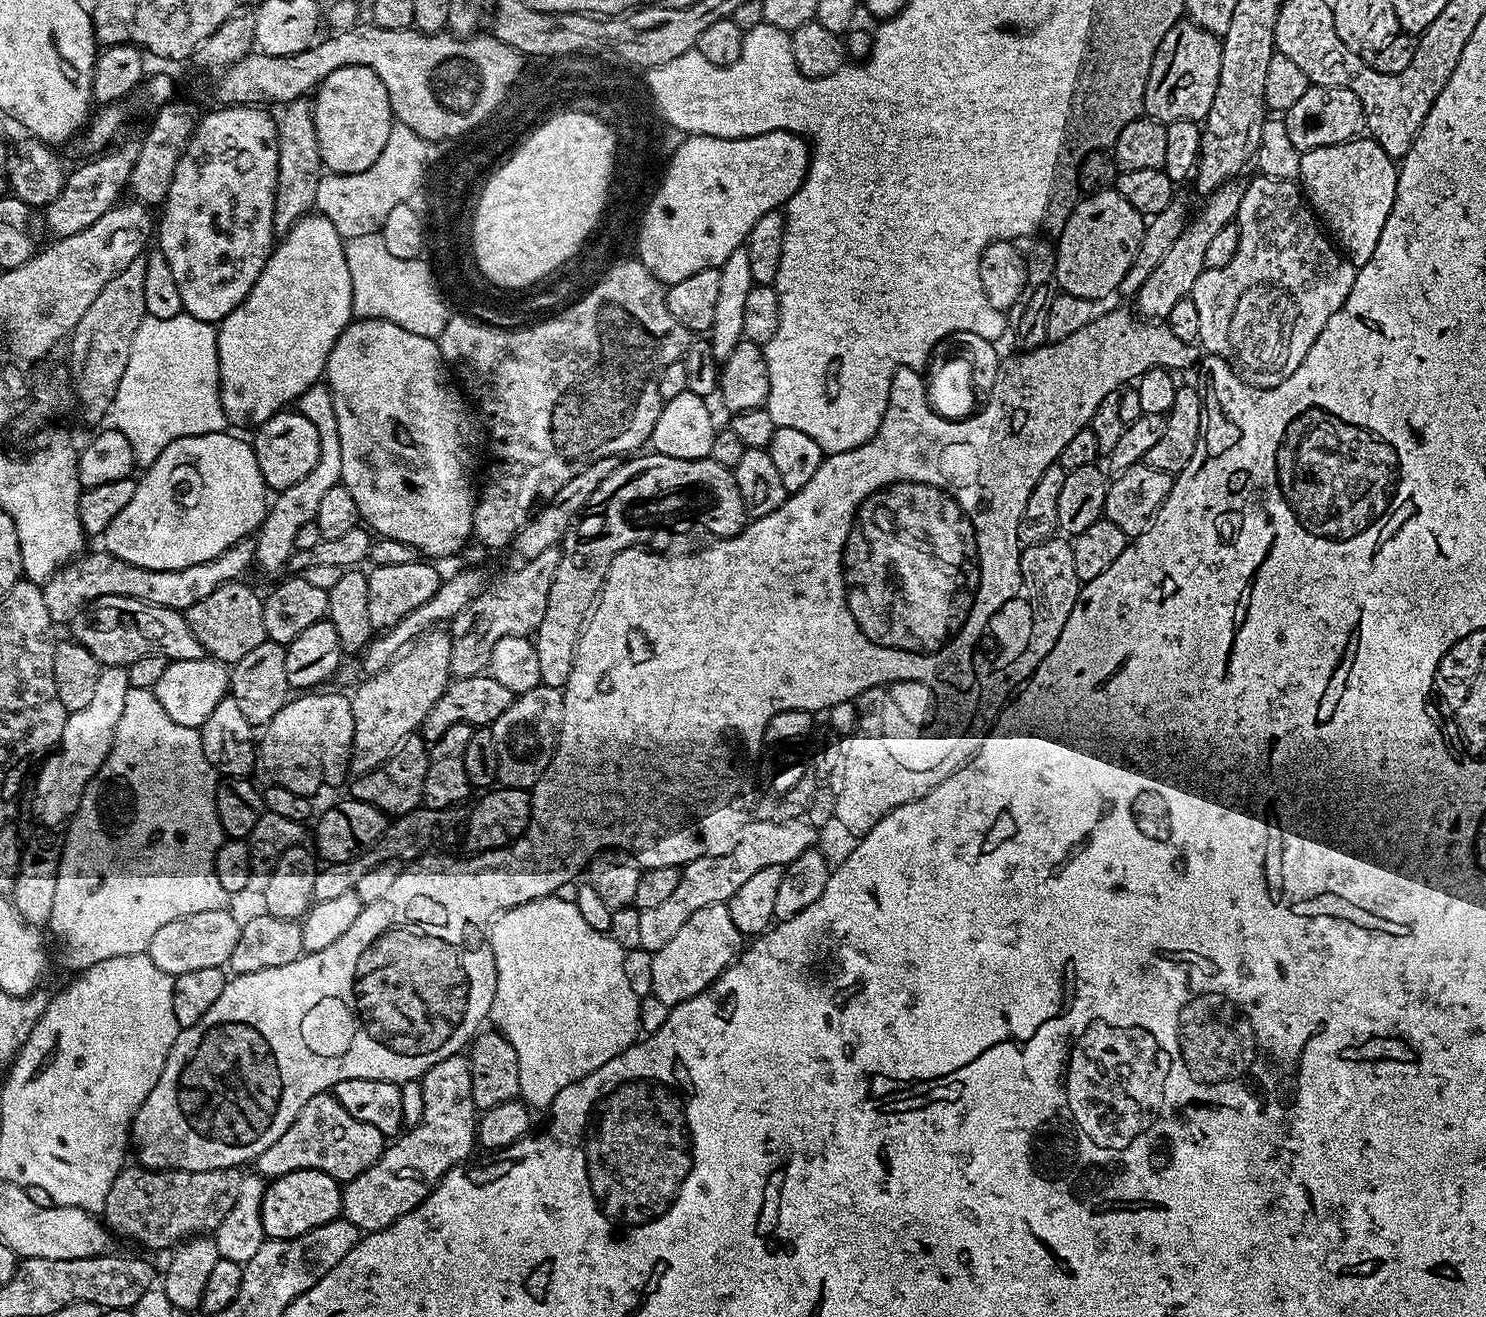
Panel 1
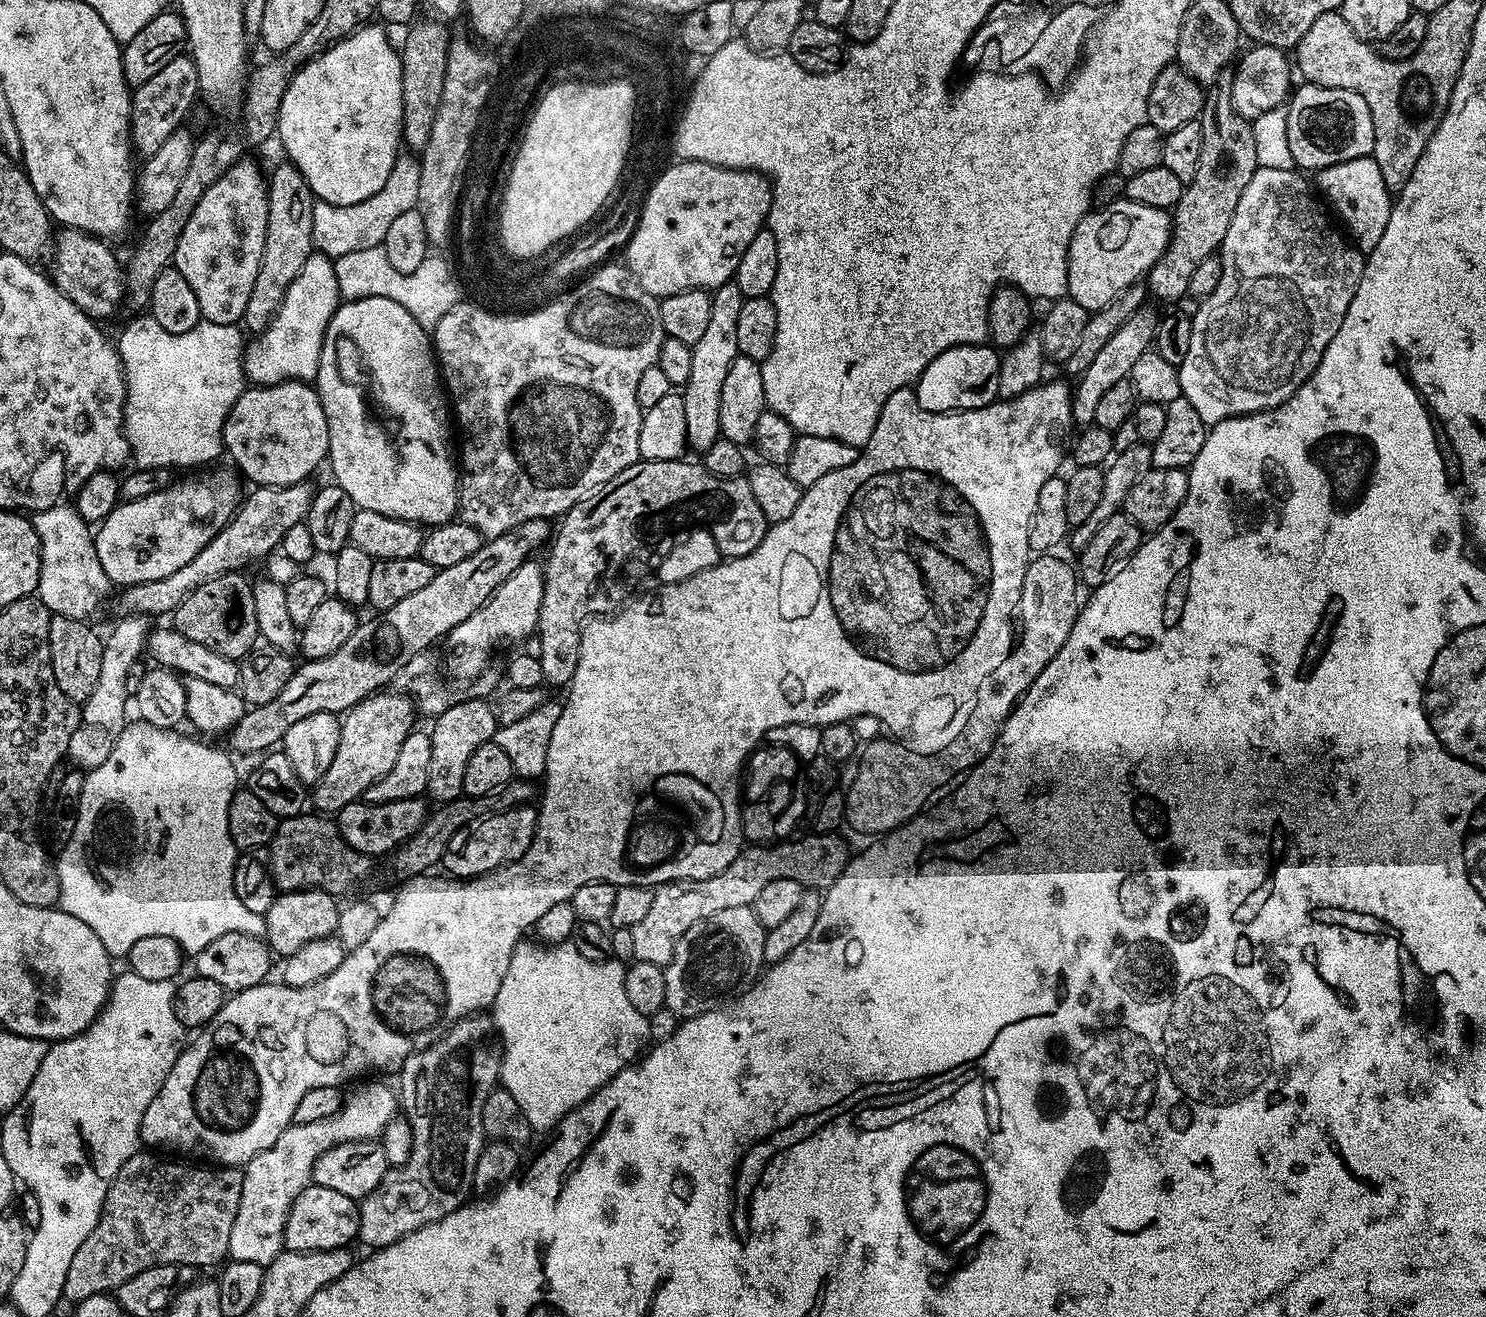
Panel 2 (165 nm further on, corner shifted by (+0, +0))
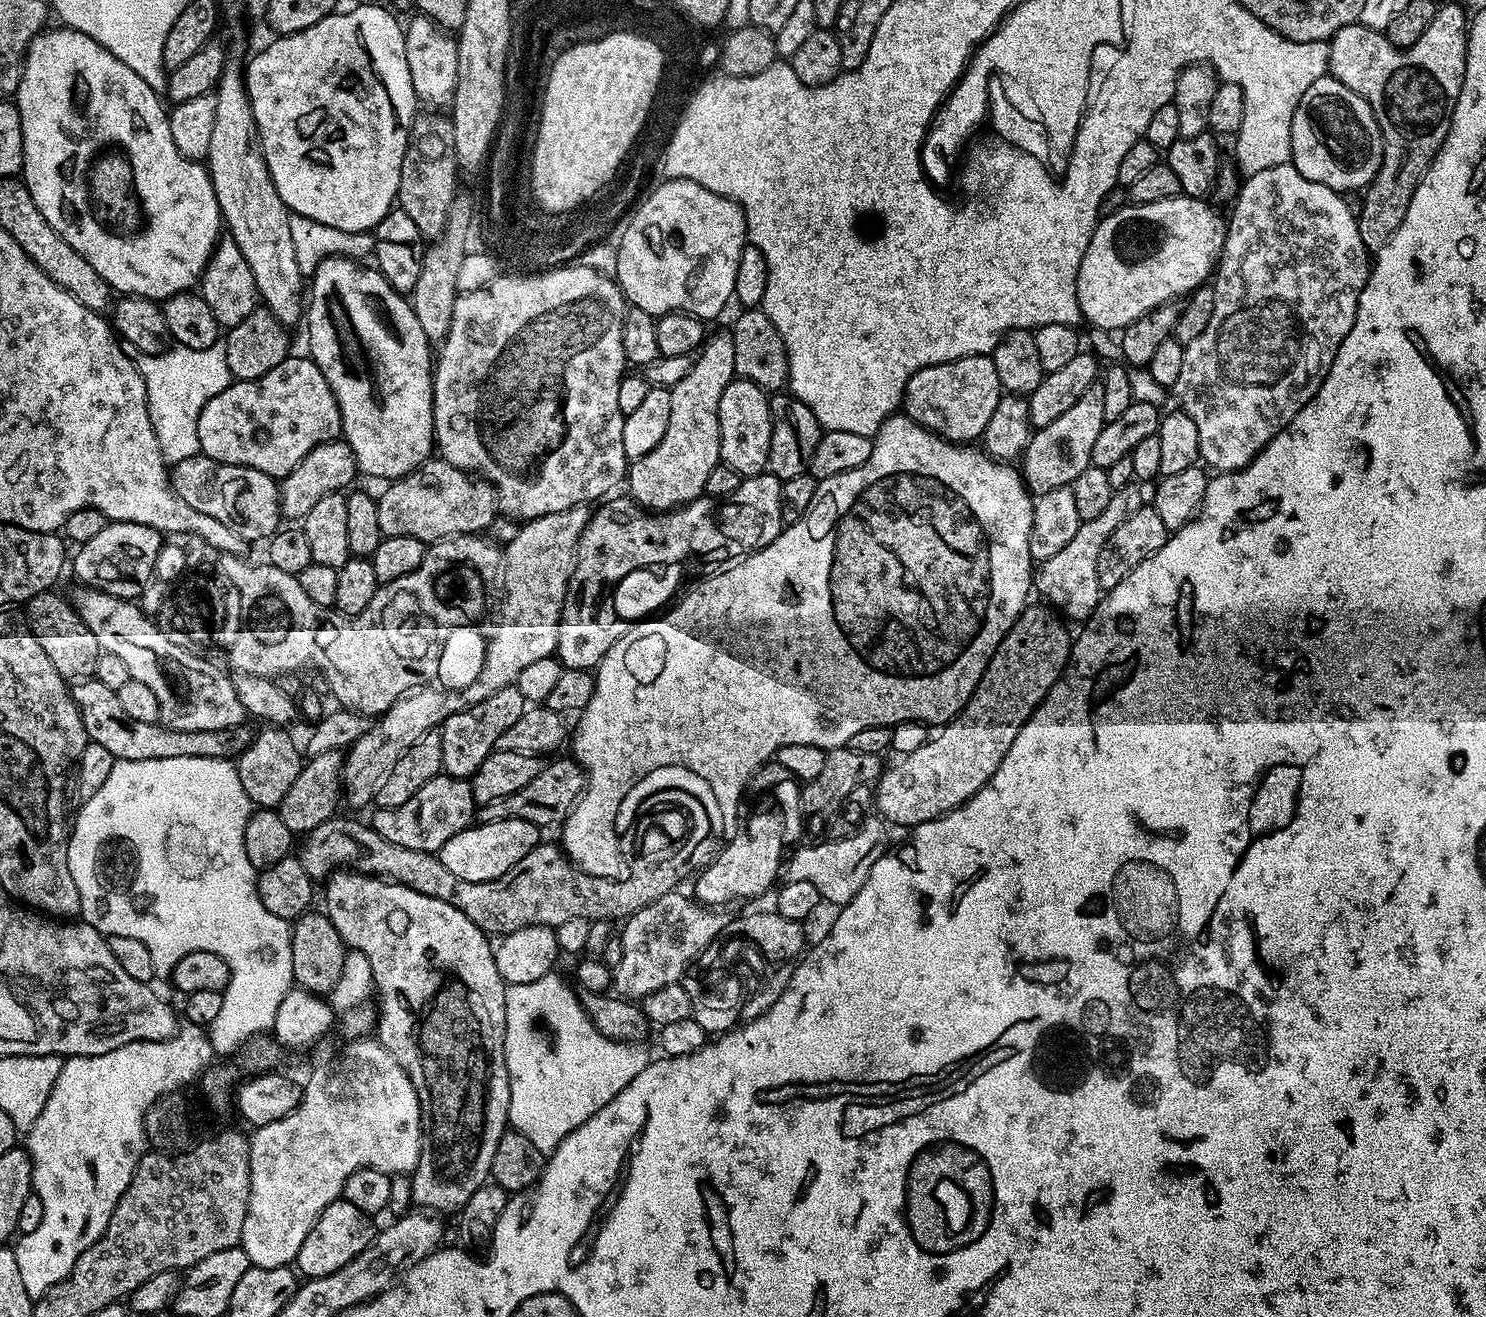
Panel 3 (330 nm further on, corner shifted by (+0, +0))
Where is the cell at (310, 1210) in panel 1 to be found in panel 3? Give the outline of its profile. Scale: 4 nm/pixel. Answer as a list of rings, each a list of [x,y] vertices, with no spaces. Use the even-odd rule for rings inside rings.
[[[343,1198],[330,1202],[326,1210],[314,1222],[310,1234],[306,1234],[306,1242],[302,1242],[302,1250],[298,1250],[294,1261],[294,1268],[301,1277],[311,1278],[334,1274],[372,1244],[377,1234],[377,1225],[372,1225],[373,1217],[369,1213],[358,1210]]]

